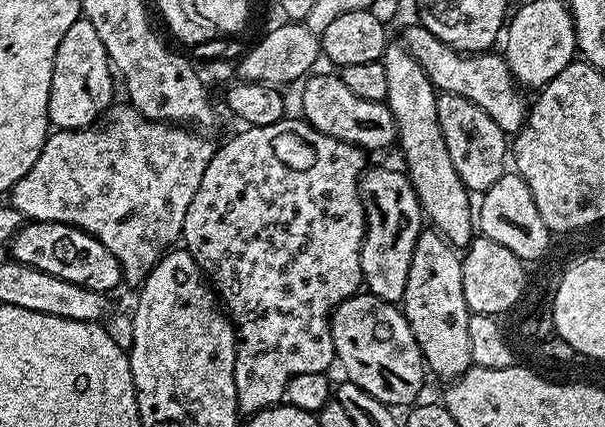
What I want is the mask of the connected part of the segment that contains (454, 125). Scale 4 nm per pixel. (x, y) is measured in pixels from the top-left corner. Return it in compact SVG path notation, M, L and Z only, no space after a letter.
M438 93L437 111L439 128L445 137L451 164L463 180L466 190L483 192L491 188L495 180L499 180L507 173L507 159L511 154L510 139L501 131L499 124L495 124L495 120L491 120L491 116L483 112L483 108L471 104L471 100L463 96Z

